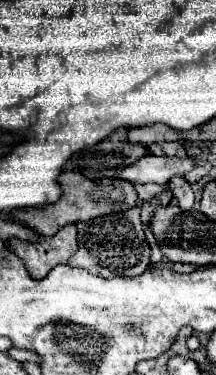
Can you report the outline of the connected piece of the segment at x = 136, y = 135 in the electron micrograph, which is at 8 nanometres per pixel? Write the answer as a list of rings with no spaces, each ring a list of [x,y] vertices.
[[[154,123],[148,127],[136,127],[130,129],[128,141],[140,141],[140,143],[162,143],[162,141],[172,141],[172,139],[182,139],[182,131],[174,131],[168,125]]]

